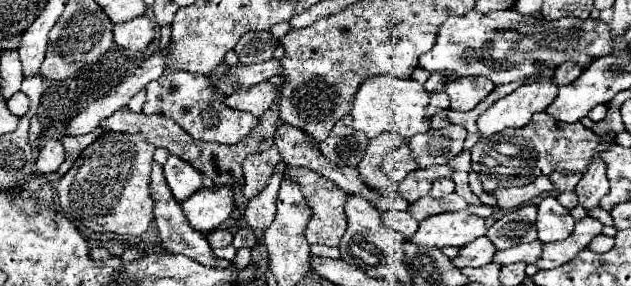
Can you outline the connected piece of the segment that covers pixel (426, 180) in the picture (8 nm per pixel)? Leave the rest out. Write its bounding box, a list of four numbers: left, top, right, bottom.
[398,166,452,202]

